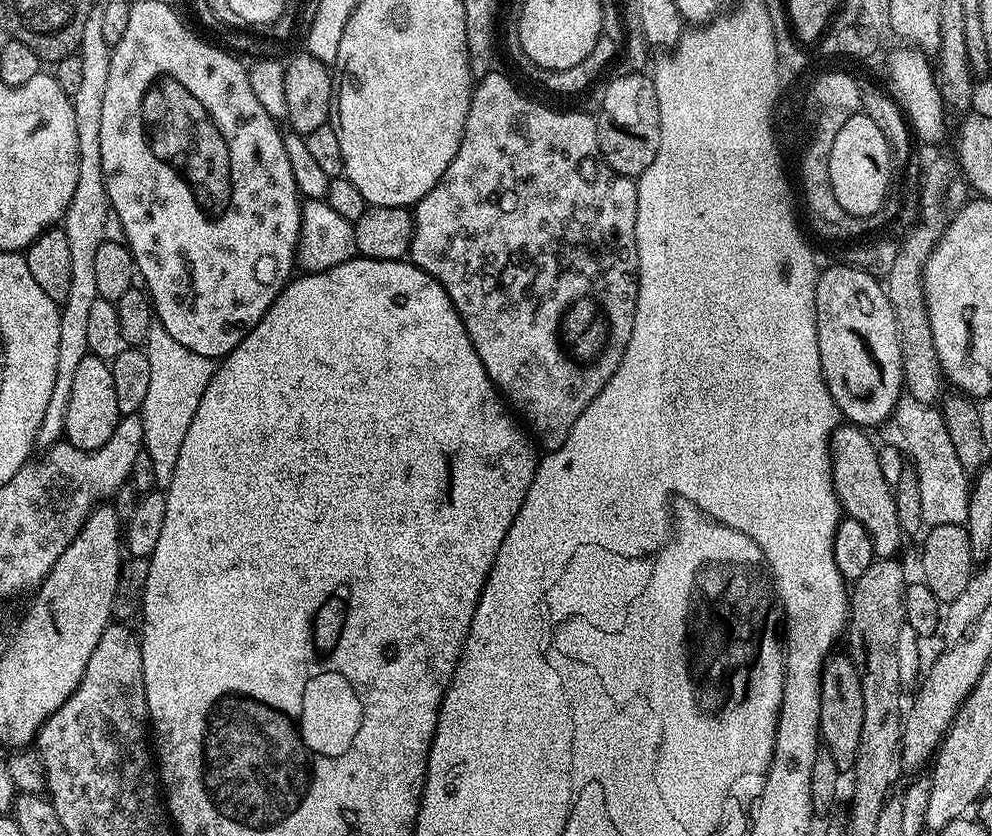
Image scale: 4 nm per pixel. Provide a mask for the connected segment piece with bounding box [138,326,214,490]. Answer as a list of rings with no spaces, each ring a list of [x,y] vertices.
[[[159,326],[152,327],[142,347],[150,358],[150,387],[146,402],[138,413],[144,427],[143,451],[150,454],[156,488],[164,490],[174,478],[174,466],[178,466],[182,441],[186,438],[186,430],[190,430],[190,422],[194,422],[198,402],[202,402],[202,394],[206,394],[206,386],[210,386],[214,360],[211,356],[186,350],[182,342],[177,342],[166,329]]]

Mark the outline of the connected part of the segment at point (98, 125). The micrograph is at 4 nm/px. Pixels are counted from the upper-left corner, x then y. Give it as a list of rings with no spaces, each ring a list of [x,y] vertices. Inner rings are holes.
[[[93,7],[92,13],[86,18],[78,55],[82,62],[82,82],[78,82],[76,91],[71,93],[74,106],[74,122],[78,126],[78,186],[74,186],[74,198],[70,198],[70,206],[64,212],[62,227],[66,239],[70,241],[70,294],[66,294],[64,303],[60,308],[60,325],[58,326],[58,370],[54,378],[54,390],[50,394],[50,402],[46,406],[46,415],[42,417],[42,426],[38,426],[36,443],[40,446],[51,446],[61,443],[66,426],[66,406],[70,406],[70,390],[74,383],[74,373],[82,358],[90,355],[88,339],[90,338],[90,306],[98,299],[98,274],[96,273],[96,259],[98,246],[106,239],[109,231],[108,218],[110,205],[106,194],[106,182],[102,174],[102,102],[106,95],[106,81],[110,78],[110,58],[113,45],[106,42],[102,34],[103,7]]]

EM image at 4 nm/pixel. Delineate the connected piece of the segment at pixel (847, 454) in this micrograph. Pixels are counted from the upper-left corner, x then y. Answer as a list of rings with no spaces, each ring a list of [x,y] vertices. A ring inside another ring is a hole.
[[[845,423],[832,435],[832,481],[843,515],[862,522],[872,543],[873,553],[880,558],[892,558],[903,546],[906,534],[898,522],[898,510],[892,497],[893,485],[882,476],[878,464],[878,448],[872,445],[863,427]]]

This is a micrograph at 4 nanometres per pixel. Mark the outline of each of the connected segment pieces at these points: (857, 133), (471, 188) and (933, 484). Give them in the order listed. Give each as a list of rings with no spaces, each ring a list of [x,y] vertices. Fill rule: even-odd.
[[[862,111],[856,112],[838,130],[834,137],[834,146],[830,146],[830,186],[834,186],[834,198],[838,198],[838,206],[846,210],[850,218],[867,218],[875,214],[882,207],[883,202],[890,196],[888,187],[892,184],[894,171],[891,164],[890,146],[887,145],[886,137],[882,134],[881,129],[876,125],[873,119],[868,118]]]
[[[499,70],[479,77],[472,90],[472,101],[466,114],[466,126],[458,154],[454,154],[450,166],[446,166],[446,174],[442,174],[440,181],[414,205],[411,263],[433,276],[446,290],[466,326],[466,334],[470,334],[470,342],[474,342],[474,350],[478,350],[478,358],[482,358],[482,366],[486,366],[486,374],[496,385],[501,397],[506,398],[507,403],[522,417],[523,423],[545,453],[558,450],[562,442],[566,442],[574,422],[578,422],[578,414],[582,414],[582,410],[594,402],[606,382],[610,382],[614,370],[618,370],[622,354],[626,354],[626,346],[634,330],[634,310],[638,298],[637,214],[636,180],[619,176],[604,161],[598,146],[595,119],[584,112],[555,112],[523,96]]]
[[[901,395],[896,410],[883,425],[882,431],[889,445],[899,448],[918,474],[922,490],[922,518],[924,524],[964,524],[968,518],[969,473],[965,472],[958,453],[950,443],[950,430],[946,430],[943,415],[928,416],[929,409],[922,402],[914,402]]]

